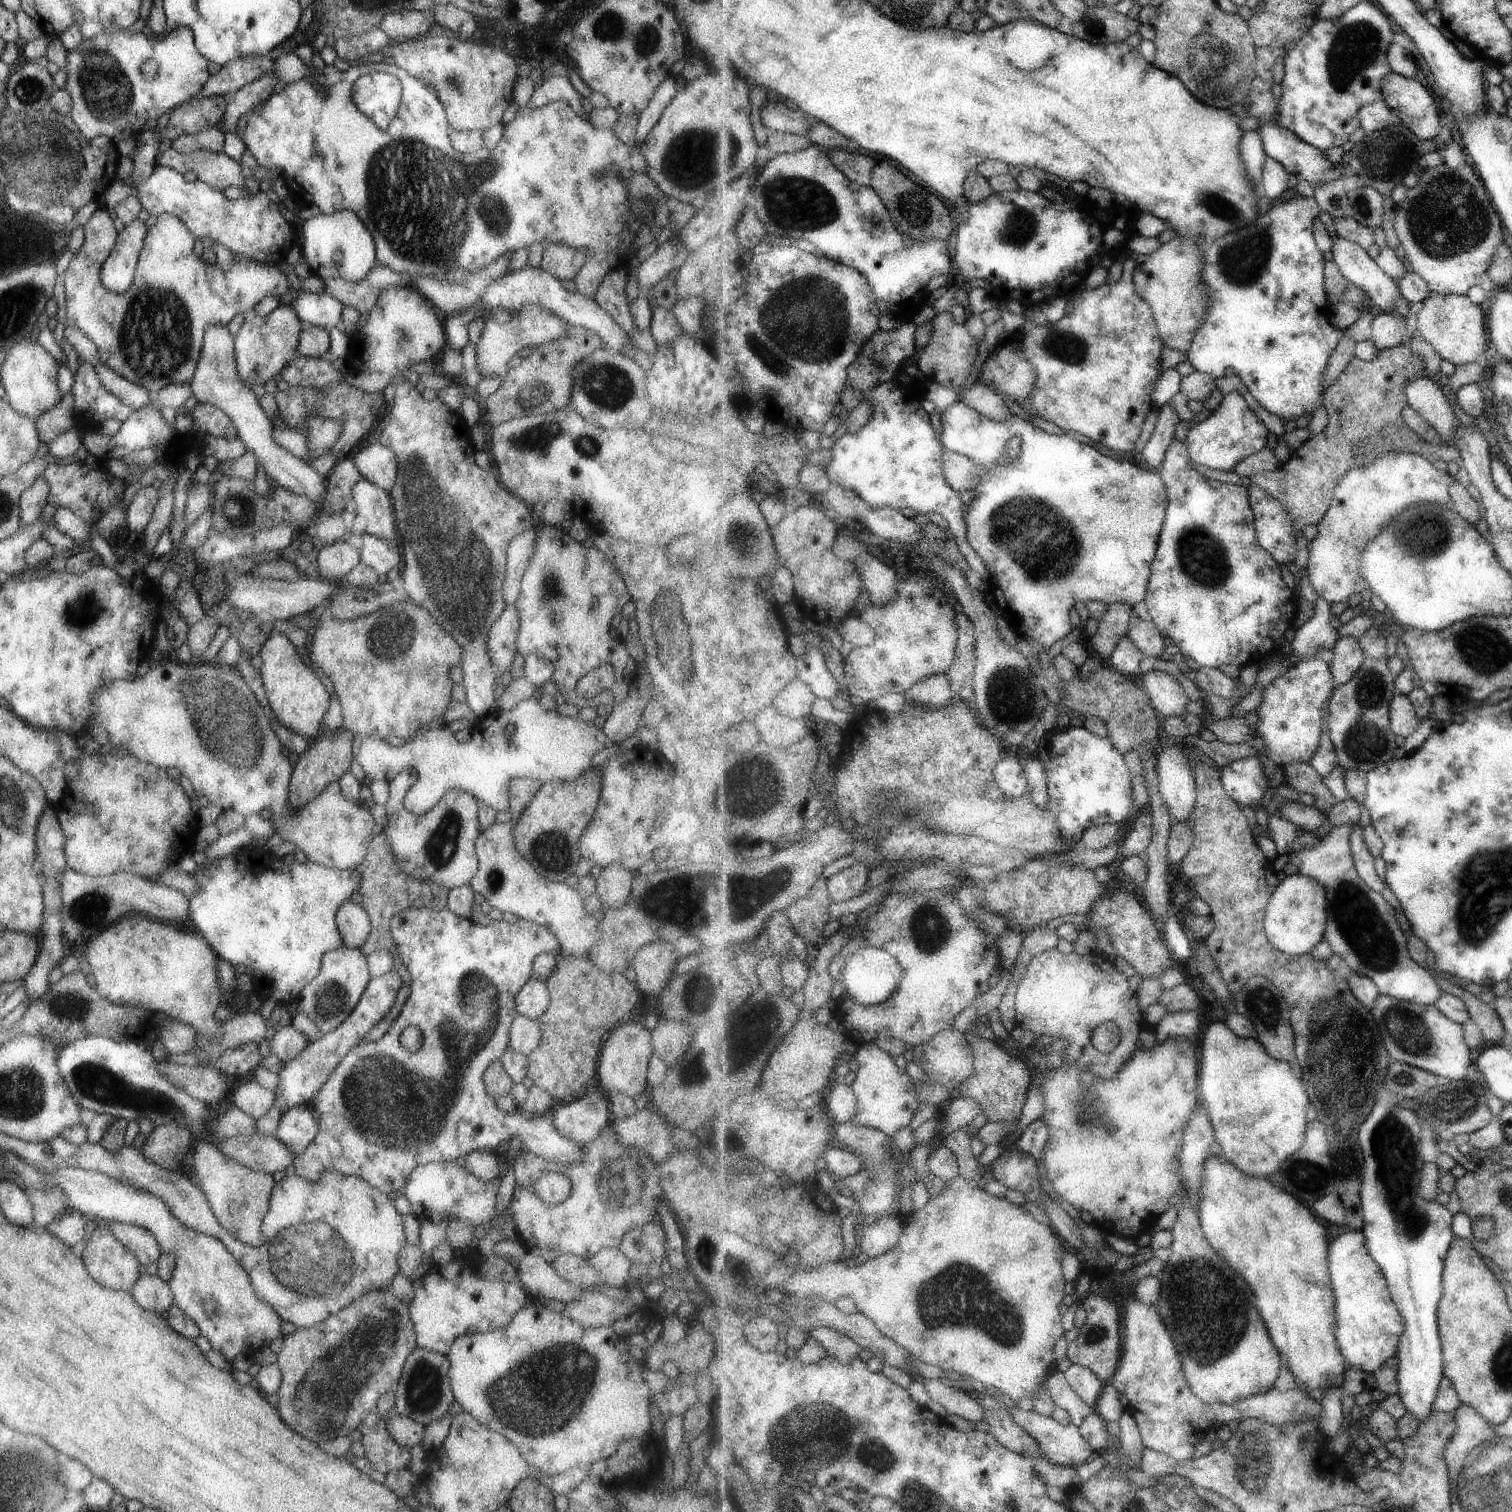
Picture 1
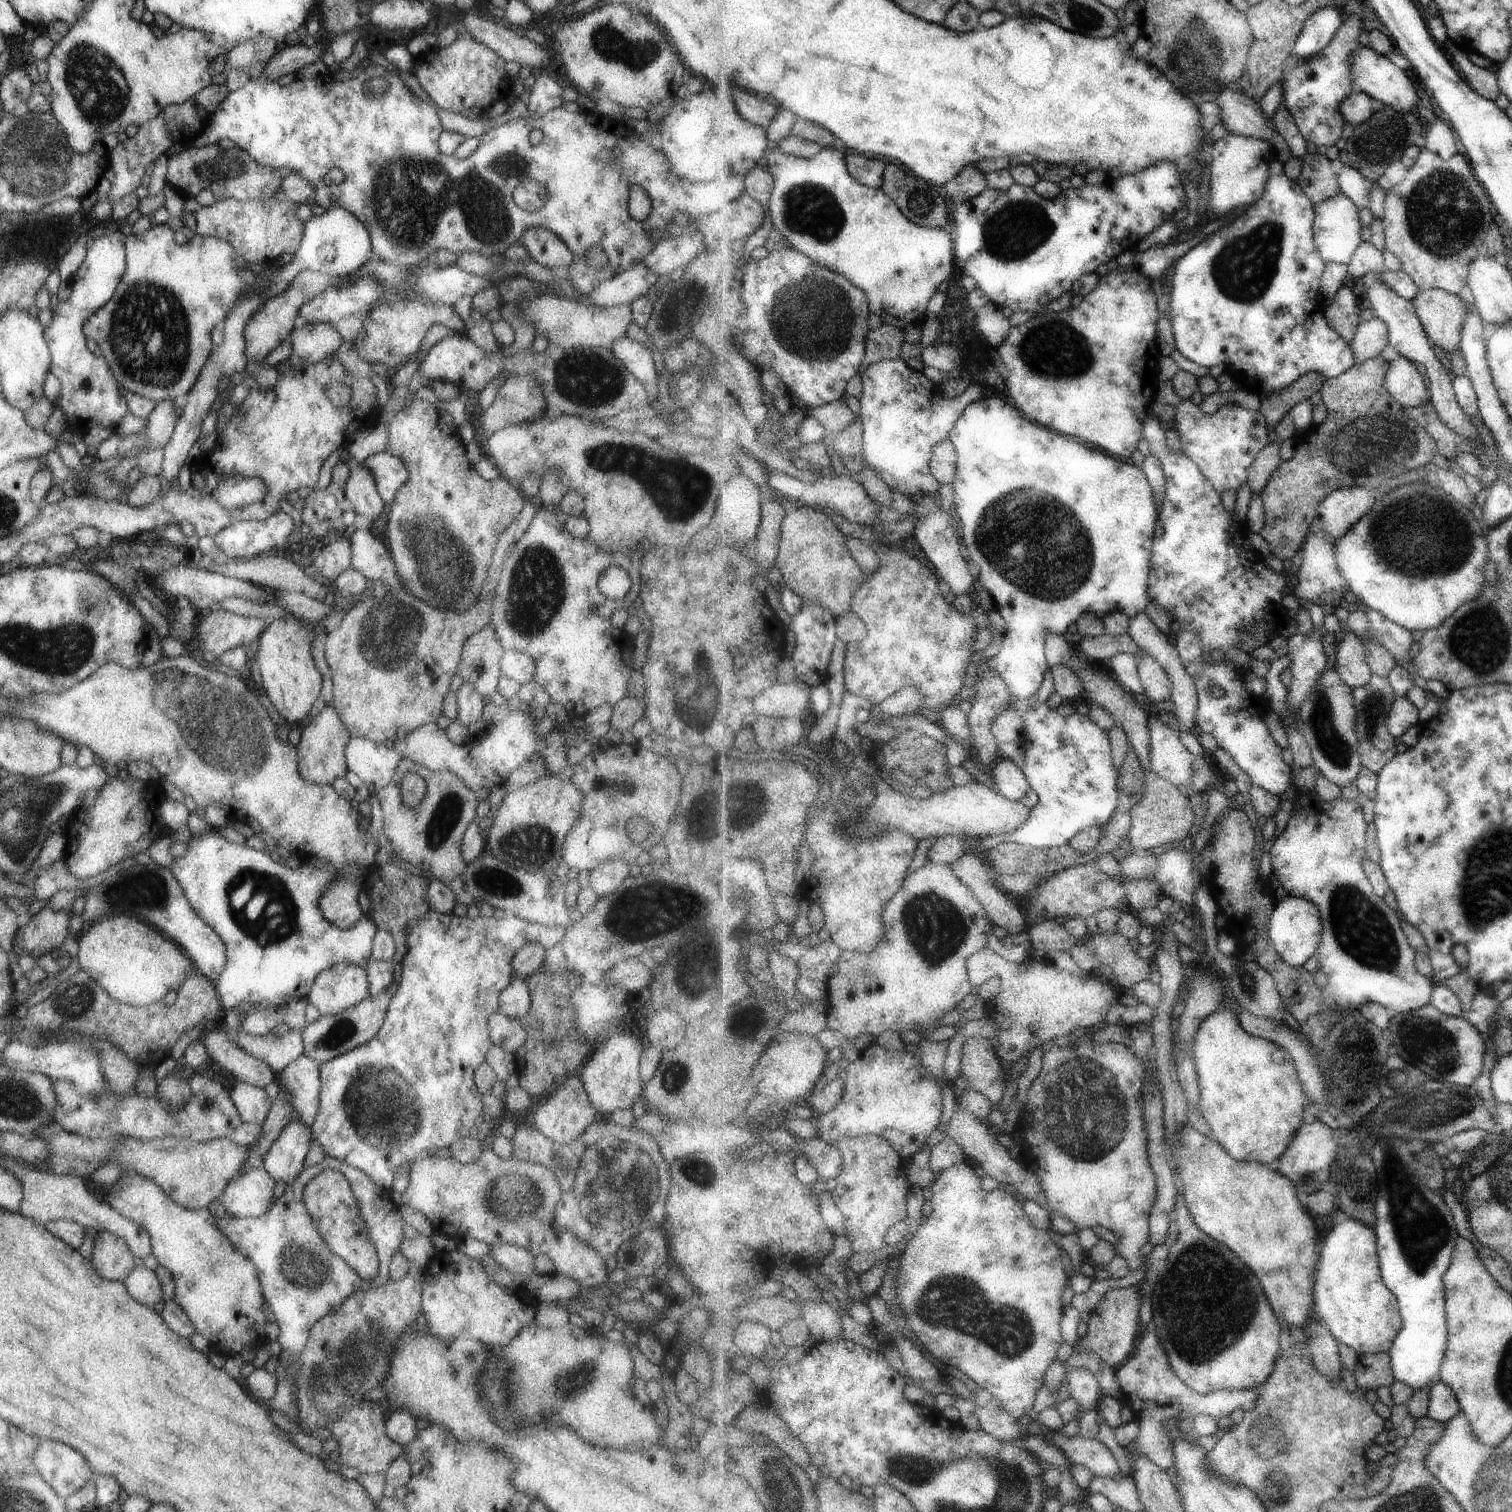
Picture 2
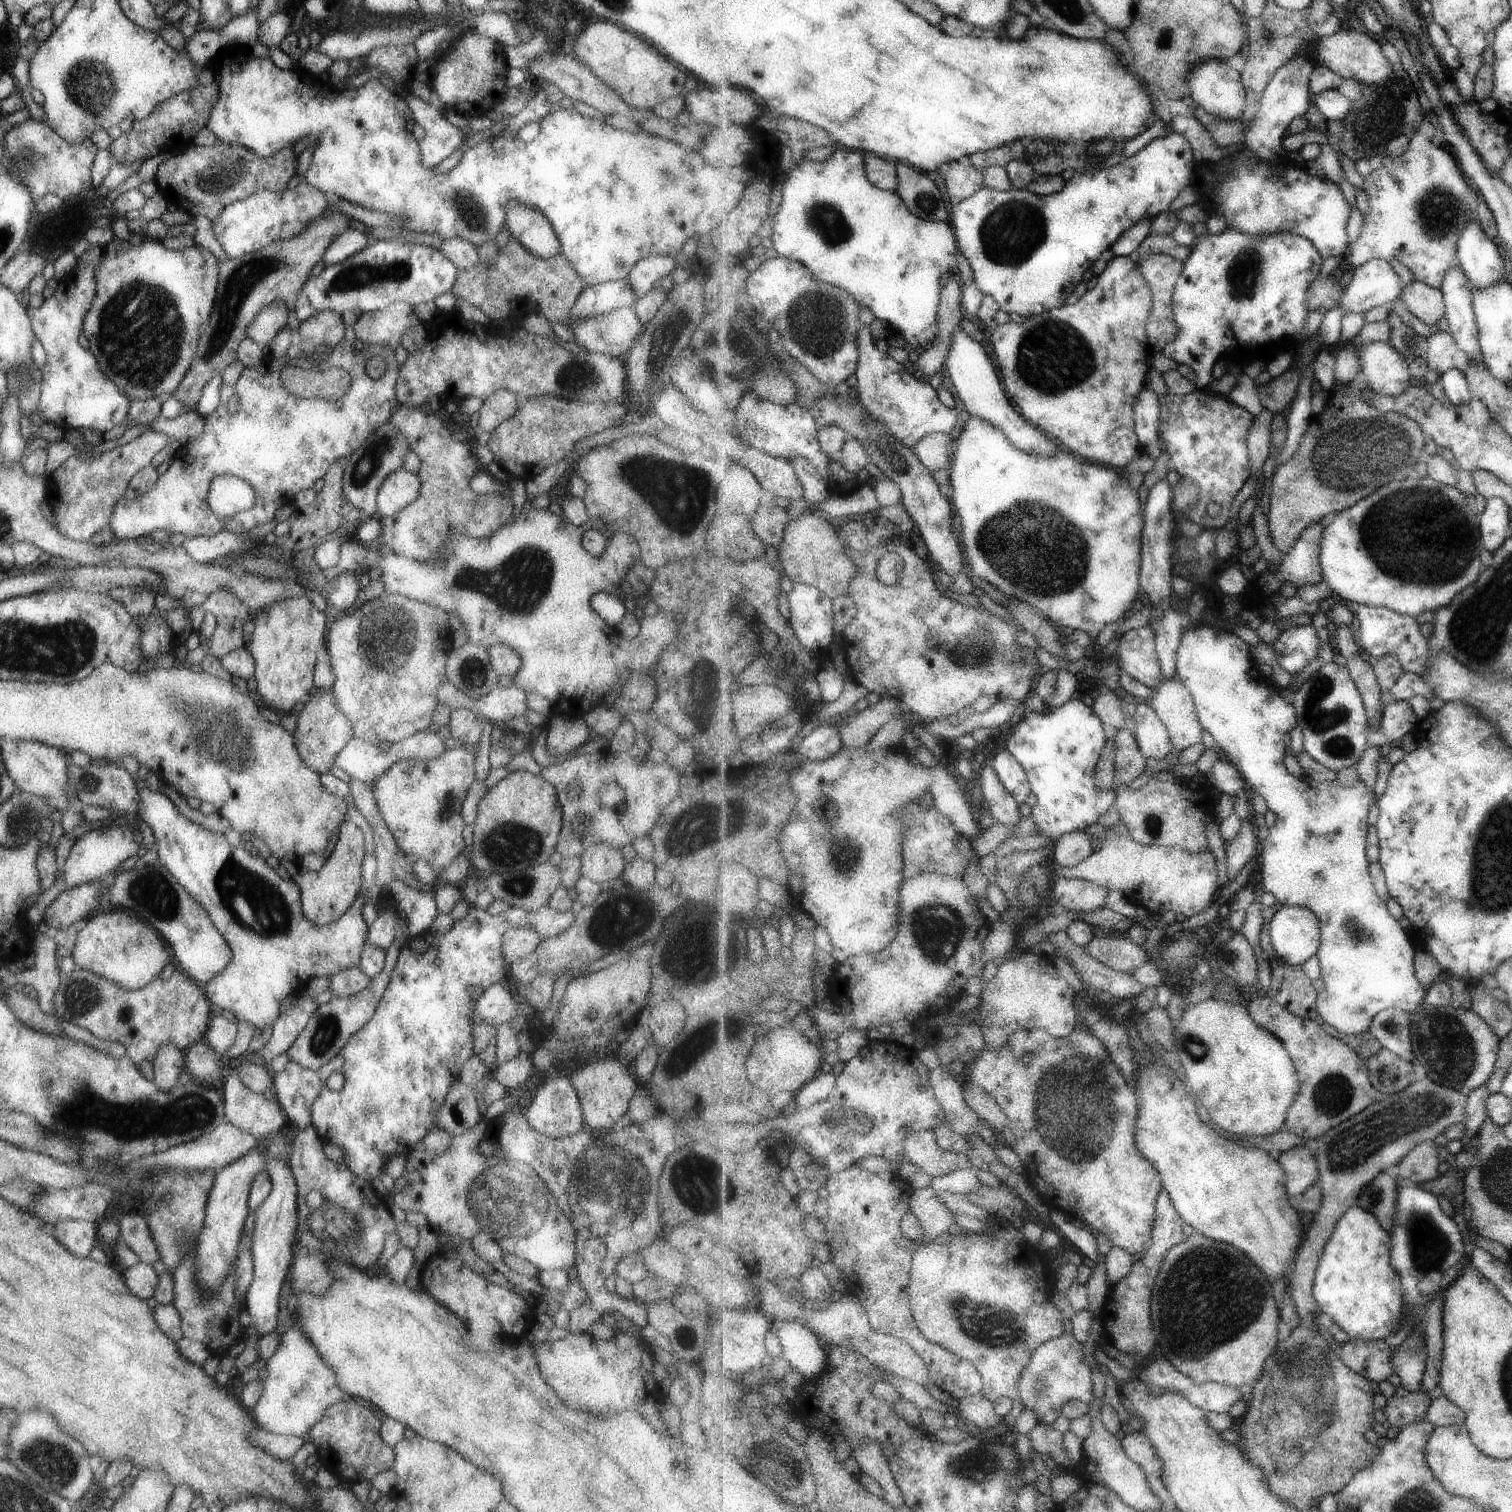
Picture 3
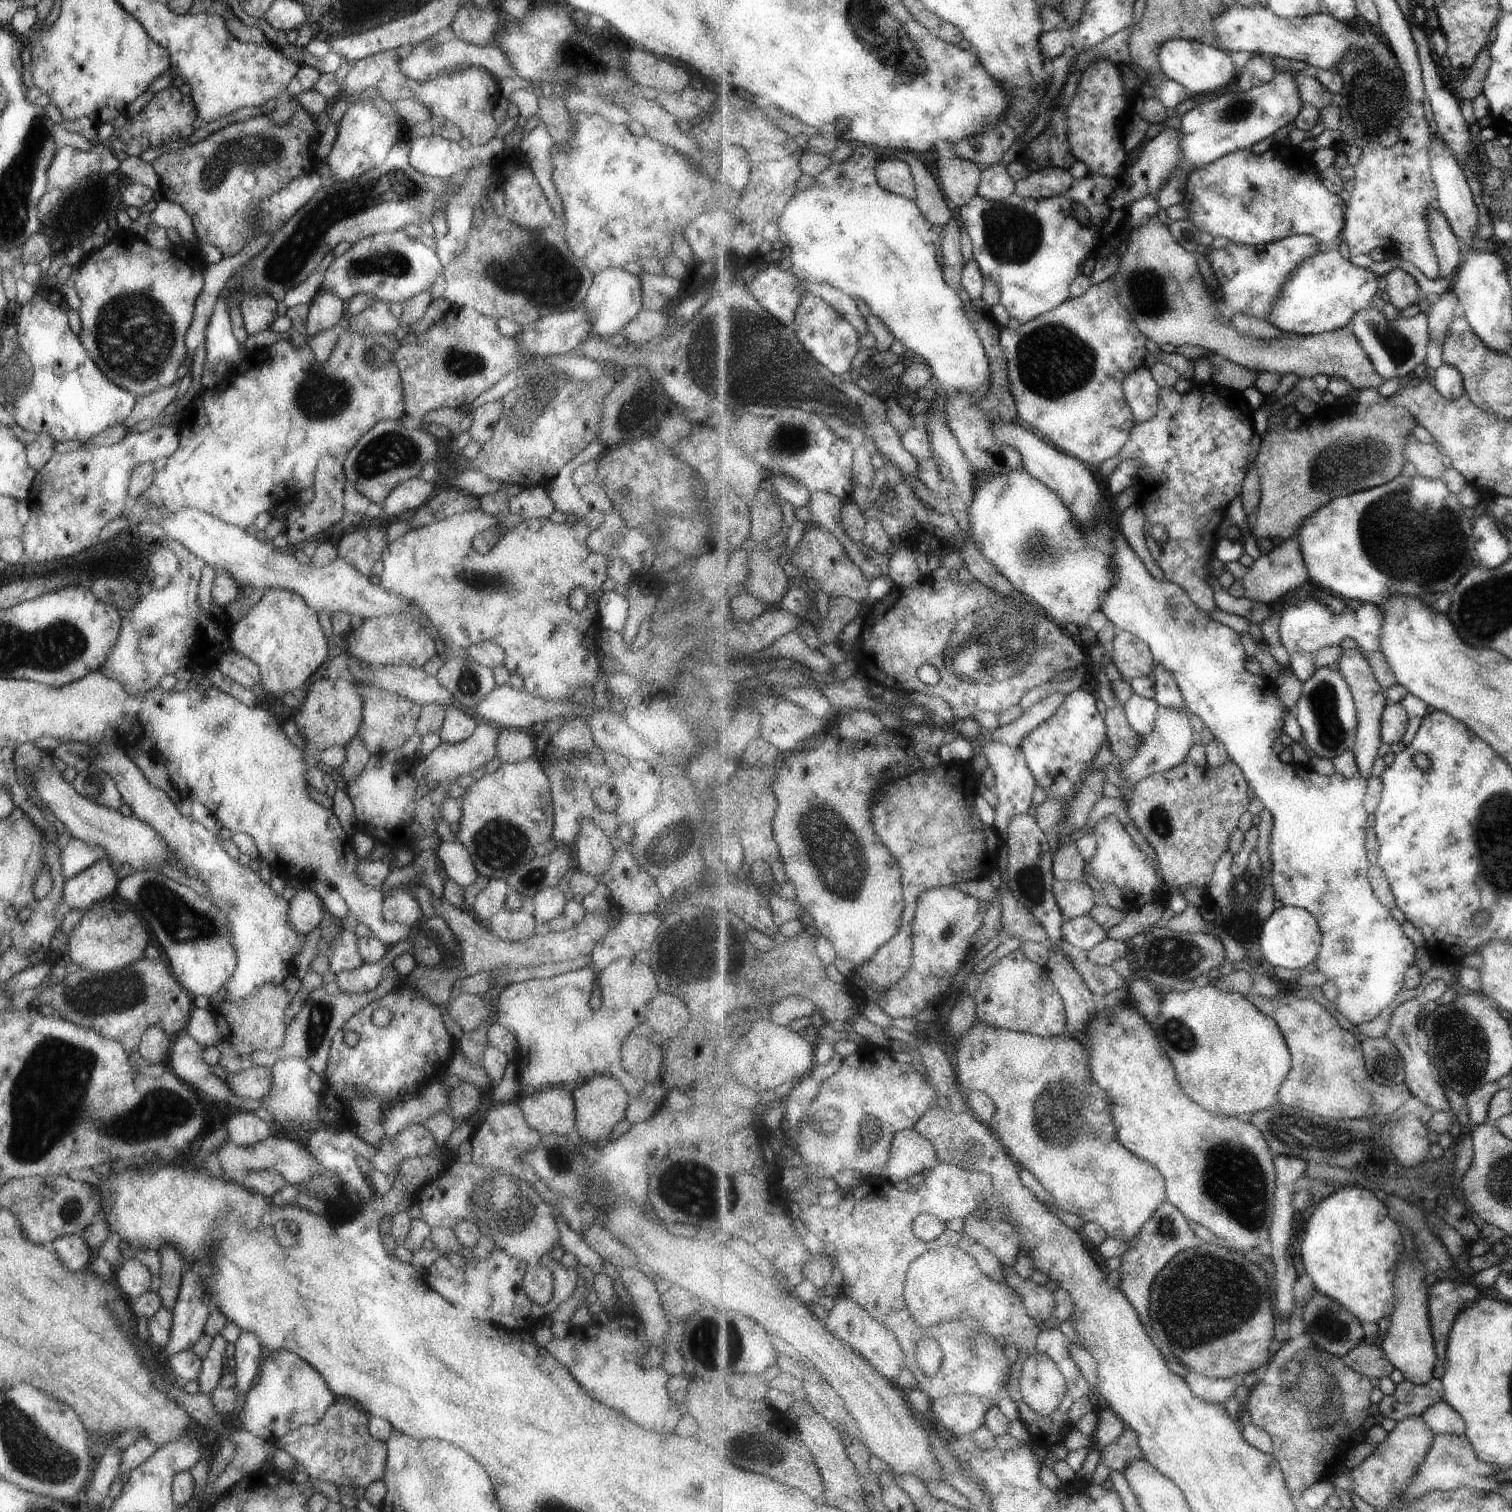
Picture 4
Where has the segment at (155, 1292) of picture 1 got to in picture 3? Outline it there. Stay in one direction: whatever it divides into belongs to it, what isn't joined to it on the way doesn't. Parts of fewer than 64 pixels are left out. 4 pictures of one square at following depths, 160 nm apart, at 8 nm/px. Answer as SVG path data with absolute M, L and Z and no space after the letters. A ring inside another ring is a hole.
M138 1261L121 1272L127 1290L139 1298L149 1300L158 1287L158 1275L150 1264Z

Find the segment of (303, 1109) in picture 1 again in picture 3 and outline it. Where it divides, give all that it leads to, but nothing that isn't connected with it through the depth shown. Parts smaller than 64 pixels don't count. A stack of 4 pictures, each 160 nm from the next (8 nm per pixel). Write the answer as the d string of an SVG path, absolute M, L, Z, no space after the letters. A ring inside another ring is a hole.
M281 1159L270 1160L266 1164L265 1172L269 1175L271 1188L265 1200L253 1211L255 1221L250 1235L253 1276L241 1304L241 1308L252 1318L250 1326L255 1329L258 1338L275 1328L277 1300L279 1300L279 1292L281 1292L281 1284L285 1280L287 1268L290 1266L291 1242L295 1237L297 1220L296 1186L288 1162L281 1162Z

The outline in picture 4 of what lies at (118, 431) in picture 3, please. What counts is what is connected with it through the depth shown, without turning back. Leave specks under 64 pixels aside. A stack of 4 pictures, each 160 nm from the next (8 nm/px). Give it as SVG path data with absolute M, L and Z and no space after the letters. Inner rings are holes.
M173 383L168 387L161 387L149 394L134 399L134 405L121 423L127 430L131 430L134 424L140 420L156 420L157 416L163 415L167 404L175 400L182 390L181 383Z

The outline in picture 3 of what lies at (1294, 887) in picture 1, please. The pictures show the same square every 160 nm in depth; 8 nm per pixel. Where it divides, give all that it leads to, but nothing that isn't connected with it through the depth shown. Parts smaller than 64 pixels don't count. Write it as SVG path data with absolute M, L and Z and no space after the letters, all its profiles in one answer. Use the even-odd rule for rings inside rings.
M1282 905L1269 924L1272 946L1281 959L1301 965L1317 956L1322 946L1322 925L1310 908Z

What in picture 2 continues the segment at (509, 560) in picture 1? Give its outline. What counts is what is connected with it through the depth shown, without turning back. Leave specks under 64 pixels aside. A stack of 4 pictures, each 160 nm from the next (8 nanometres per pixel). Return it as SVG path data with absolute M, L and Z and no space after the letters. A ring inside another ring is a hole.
M390 590L383 597L365 596L365 598L353 606L349 612L342 614L343 616L336 622L335 628L326 632L322 636L323 641L323 658L330 670L332 680L332 704L331 708L336 712L339 720L347 729L351 737L363 737L375 741L376 743L384 743L387 740L395 742L406 737L416 728L423 726L425 723L435 722L439 716L442 716L442 702L446 692L448 691L451 677L456 673L456 666L459 662L460 652L464 643L474 632L481 630L487 622L492 609L492 602L489 602L489 596L483 598L480 607L469 607L465 610L444 611L436 606L431 606L422 600L411 596L407 591Z

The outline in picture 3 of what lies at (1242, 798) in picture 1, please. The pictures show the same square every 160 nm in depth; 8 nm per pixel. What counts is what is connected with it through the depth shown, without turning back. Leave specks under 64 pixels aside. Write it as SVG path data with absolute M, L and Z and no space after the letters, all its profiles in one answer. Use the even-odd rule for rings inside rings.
M1193 626L1190 627L1185 634L1183 634L1183 641L1179 646L1178 651L1178 676L1181 678L1183 684L1186 685L1187 690L1193 694L1193 700L1195 701L1196 713L1198 714L1199 722L1202 724L1202 728L1208 731L1216 742L1217 749L1224 751L1225 757L1229 759L1229 762L1240 771L1240 774L1246 778L1247 784L1250 788L1250 793L1260 794L1265 802L1267 802L1267 808L1277 814L1277 821L1275 825L1269 830L1269 835L1263 841L1260 846L1260 858L1259 869L1257 876L1261 878L1263 888L1265 891L1271 892L1278 902L1282 905L1299 905L1302 907L1310 908L1319 917L1320 924L1322 925L1322 946L1318 950L1318 962L1320 966L1321 978L1324 981L1324 989L1318 993L1317 999L1317 1012L1322 1020L1331 1027L1335 1028L1342 1034L1361 1034L1370 1030L1371 1021L1385 1009L1401 1009L1409 1014L1414 1014L1421 1006L1426 1004L1427 987L1419 977L1416 975L1415 968L1415 948L1409 940L1409 932L1406 928L1403 928L1397 921L1397 918L1387 910L1387 904L1382 899L1382 896L1378 893L1374 878L1370 873L1370 863L1367 860L1367 838L1369 838L1369 822L1367 822L1367 816L1371 812L1371 806L1377 801L1376 793L1373 792L1363 781L1355 783L1351 787L1342 785L1337 779L1334 782L1317 782L1317 780L1311 779L1309 776L1299 777L1293 776L1287 772L1285 764L1283 764L1283 758L1285 758L1285 738L1295 726L1298 726L1298 713L1296 712L1295 705L1289 704L1287 700L1283 700L1277 692L1275 685L1270 682L1269 678L1261 675L1257 664L1254 662L1251 654L1249 644L1224 629L1209 628L1207 626Z

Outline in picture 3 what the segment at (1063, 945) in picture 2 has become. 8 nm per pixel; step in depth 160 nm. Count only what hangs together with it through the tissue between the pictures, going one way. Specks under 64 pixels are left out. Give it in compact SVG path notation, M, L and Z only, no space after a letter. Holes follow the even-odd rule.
M1125 934L1096 937L1086 948L1089 954L1103 965L1122 973L1129 973L1141 964L1149 962L1149 956L1144 948L1137 946Z

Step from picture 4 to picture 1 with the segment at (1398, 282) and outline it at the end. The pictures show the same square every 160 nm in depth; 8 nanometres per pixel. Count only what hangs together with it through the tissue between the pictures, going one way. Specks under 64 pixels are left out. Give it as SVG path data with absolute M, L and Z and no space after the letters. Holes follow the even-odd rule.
M1432 294L1422 302L1422 309L1414 317L1414 330L1430 344L1441 358L1454 366L1476 362L1483 364L1492 340L1487 336L1485 306L1475 304L1466 295Z

